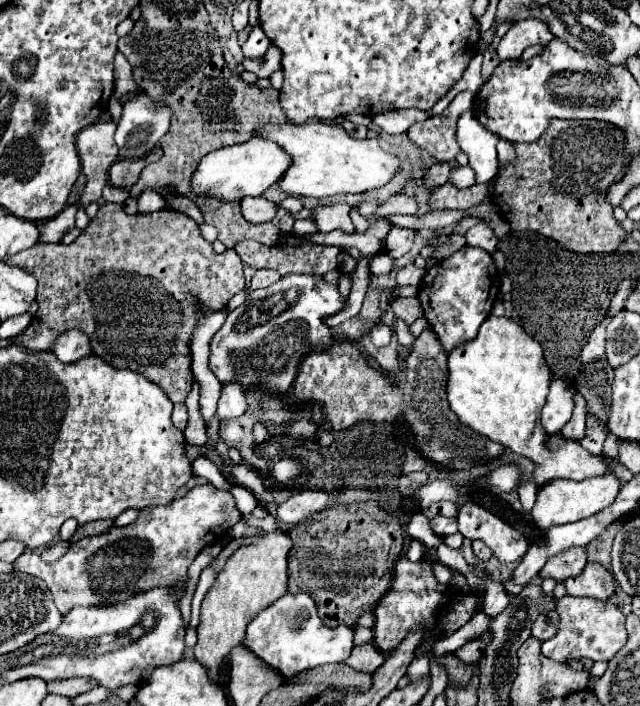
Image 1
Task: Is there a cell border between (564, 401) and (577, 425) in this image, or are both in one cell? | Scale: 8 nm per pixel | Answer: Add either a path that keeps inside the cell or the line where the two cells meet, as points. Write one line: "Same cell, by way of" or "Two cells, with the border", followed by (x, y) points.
Two cells, with the border (560, 433), (560, 430), (570, 421), (570, 418), (572, 418), (575, 406), (576, 392)

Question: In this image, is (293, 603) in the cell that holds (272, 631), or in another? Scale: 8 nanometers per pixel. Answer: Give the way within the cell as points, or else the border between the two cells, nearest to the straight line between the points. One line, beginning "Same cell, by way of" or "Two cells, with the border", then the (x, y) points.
Same cell, by way of (284, 617)

